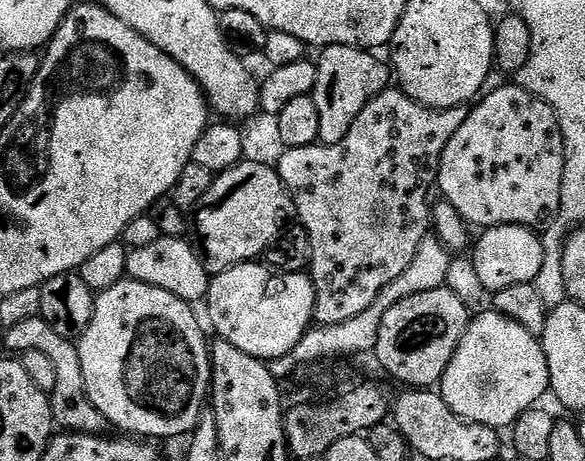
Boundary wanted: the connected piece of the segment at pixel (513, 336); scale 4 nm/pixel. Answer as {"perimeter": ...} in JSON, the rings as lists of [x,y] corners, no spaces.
{"perimeter":[[[494,311],[470,318],[465,335],[453,359],[449,359],[449,367],[445,367],[445,375],[437,386],[445,403],[458,417],[469,423],[493,427],[496,431],[506,430],[525,411],[536,408],[542,402],[539,400],[548,396],[550,388],[549,363],[545,359],[542,340],[536,334],[525,331],[521,323],[513,323],[513,319]]]}

